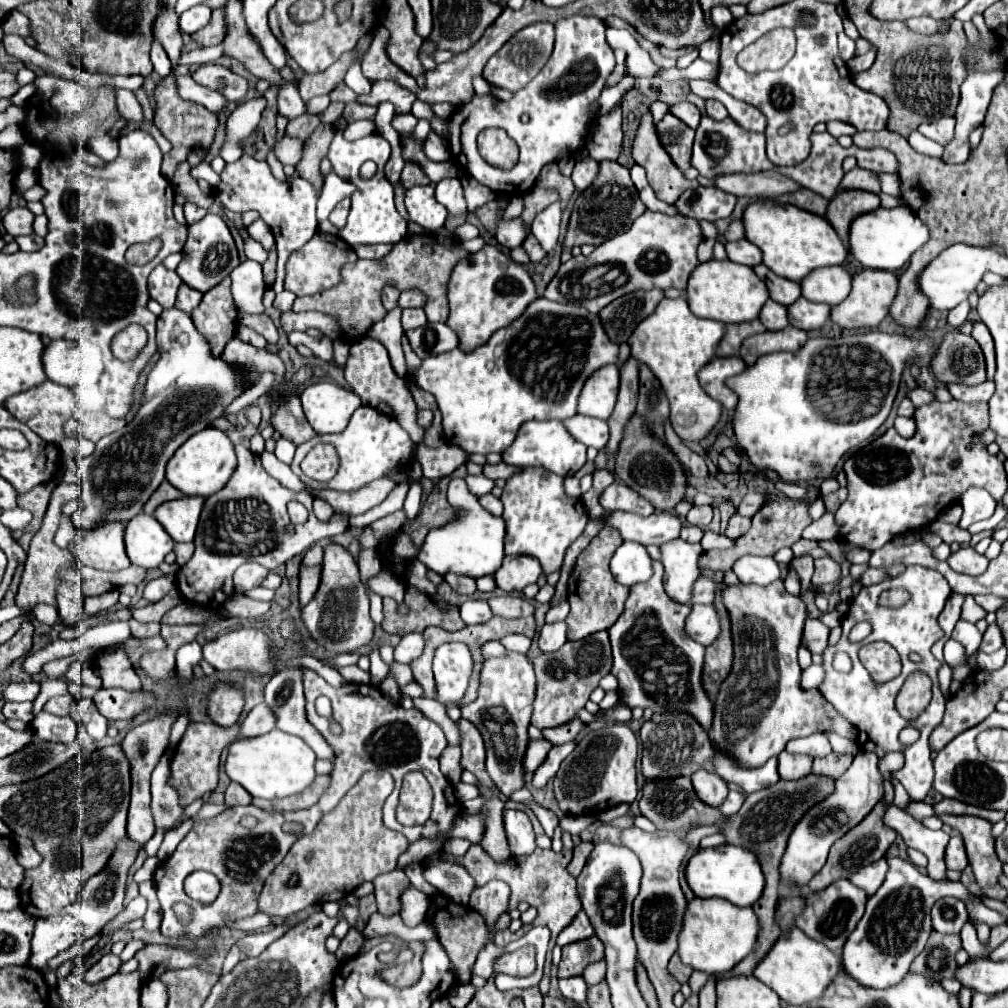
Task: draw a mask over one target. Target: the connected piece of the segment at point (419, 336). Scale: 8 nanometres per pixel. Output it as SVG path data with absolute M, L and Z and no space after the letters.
M425 324L423 328L407 330L409 344L413 352L423 360L427 356L437 356L441 352L449 352L457 348L457 334L447 324Z

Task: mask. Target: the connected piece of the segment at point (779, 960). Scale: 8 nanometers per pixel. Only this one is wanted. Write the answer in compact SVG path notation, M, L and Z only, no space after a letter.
M791 928L787 936L779 936L779 942L775 942L775 948L767 952L767 956L755 968L753 976L775 990L777 996L787 1004L805 1004L823 994L827 984L831 984L831 980L839 972L839 964L841 956L825 948L821 942L809 938L799 928Z

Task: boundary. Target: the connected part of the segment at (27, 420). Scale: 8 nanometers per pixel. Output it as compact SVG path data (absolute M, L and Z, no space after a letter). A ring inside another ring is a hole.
M45 380L43 384L31 388L31 390L25 390L21 394L15 394L11 398L5 400L5 408L15 416L19 418L19 422L27 424L31 430L35 430L37 436L41 436L43 440L47 442L59 442L63 440L63 424L71 418L71 406L73 406L73 392L71 388L67 386L61 386L61 384L55 384L51 380Z

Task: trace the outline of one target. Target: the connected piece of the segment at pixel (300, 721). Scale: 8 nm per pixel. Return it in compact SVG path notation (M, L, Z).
M287 666L281 672L277 672L269 684L265 686L265 704L269 704L273 708L273 712L277 714L277 728L287 732L287 734L295 734L299 738L303 738L313 752L317 754L317 758L333 758L333 750L329 748L329 744L323 740L323 736L307 722L305 718L305 696L303 696L303 668L301 666Z

